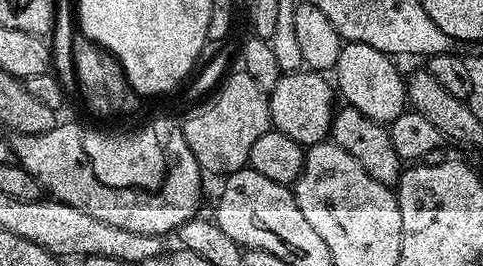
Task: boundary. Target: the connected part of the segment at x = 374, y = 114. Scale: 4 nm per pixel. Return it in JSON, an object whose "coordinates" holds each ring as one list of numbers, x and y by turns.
{"coordinates":[[346,42,332,71,333,77,338,77,337,93,346,97,345,105,356,108,364,112,364,116,383,124,396,121,407,109,408,99,404,74,394,67,394,62,391,55,372,48,372,44]]}

